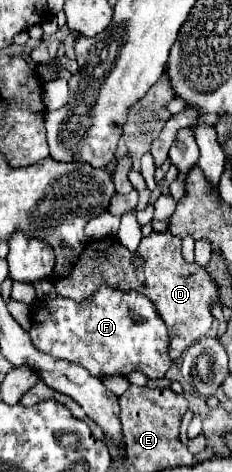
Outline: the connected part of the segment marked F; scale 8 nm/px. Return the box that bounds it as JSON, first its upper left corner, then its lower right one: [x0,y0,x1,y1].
[29,286,173,378]

